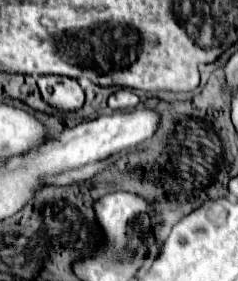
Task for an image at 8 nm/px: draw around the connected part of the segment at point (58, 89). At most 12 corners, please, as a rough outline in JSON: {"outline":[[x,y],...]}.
{"outline":[[39,76],[43,100],[61,112],[83,108],[73,78]]}

